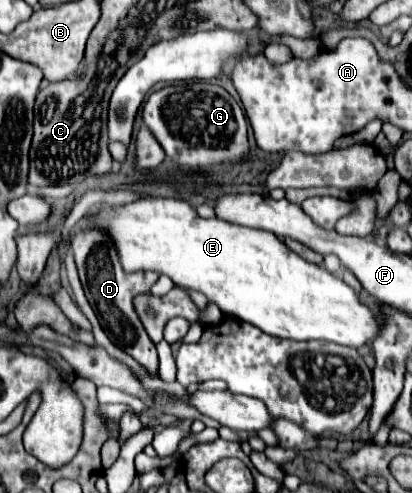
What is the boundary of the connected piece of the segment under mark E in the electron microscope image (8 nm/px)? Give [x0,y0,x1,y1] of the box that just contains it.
[90,197,382,349]

